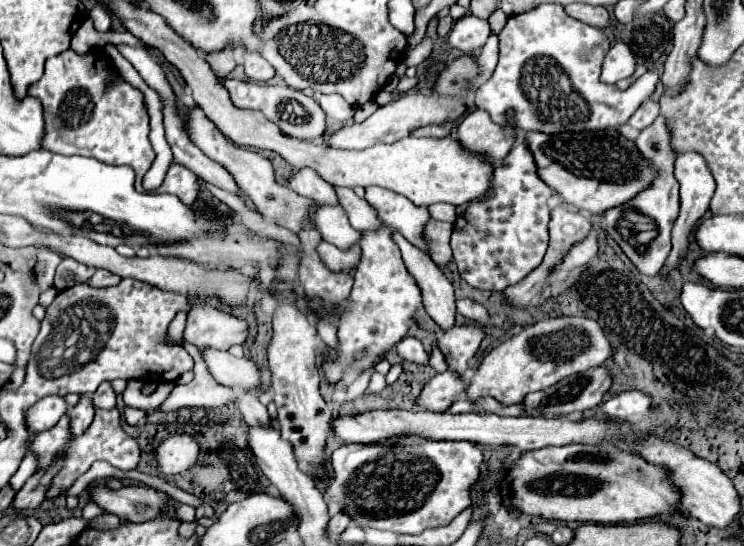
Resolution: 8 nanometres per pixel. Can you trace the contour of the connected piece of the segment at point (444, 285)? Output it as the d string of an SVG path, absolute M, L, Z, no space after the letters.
M395 233L395 243L401 249L403 261L409 273L421 287L423 293L423 307L429 317L439 325L441 331L449 331L455 325L455 297L453 285L441 273L441 269L431 261L431 257Z

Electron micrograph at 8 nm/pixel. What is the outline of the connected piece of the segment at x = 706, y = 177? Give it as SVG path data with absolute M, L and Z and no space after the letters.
M689 151L689 153L681 153L675 161L675 177L681 185L681 215L679 219L675 221L675 227L673 227L673 249L669 253L669 259L665 261L665 267L661 269L661 275L667 277L669 271L673 269L673 265L685 255L687 251L687 237L689 233L695 229L697 221L705 215L705 211L709 209L709 201L713 197L713 191L715 191L715 181L713 181L713 175L705 163L705 157L697 151Z

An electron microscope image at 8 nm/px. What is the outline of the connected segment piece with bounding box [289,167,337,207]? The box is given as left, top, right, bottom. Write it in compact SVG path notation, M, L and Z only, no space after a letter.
M305 167L297 171L289 183L289 187L299 193L301 197L307 197L313 201L313 207L321 205L337 205L337 195L333 185L327 185L313 169Z

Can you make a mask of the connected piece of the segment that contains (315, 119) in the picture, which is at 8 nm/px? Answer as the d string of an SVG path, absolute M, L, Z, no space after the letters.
M225 79L225 87L229 89L231 99L237 107L261 111L269 121L273 121L289 137L295 137L299 141L313 141L313 139L323 137L323 133L325 133L327 115L323 113L321 105L293 87L259 85L259 83L251 83L251 81L231 81L231 79Z

